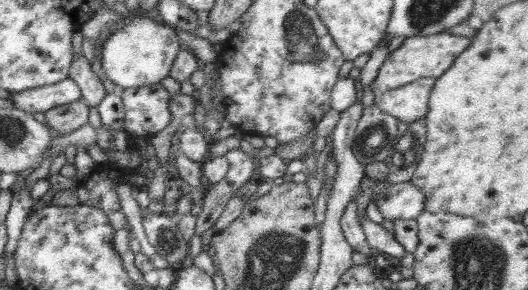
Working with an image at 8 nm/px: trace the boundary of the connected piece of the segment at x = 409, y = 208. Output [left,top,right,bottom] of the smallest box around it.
[374,182,425,221]

